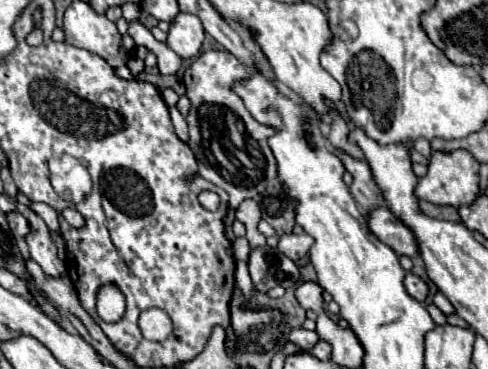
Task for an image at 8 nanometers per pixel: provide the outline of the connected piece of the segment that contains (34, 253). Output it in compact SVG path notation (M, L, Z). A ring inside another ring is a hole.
M18 203L16 206L18 212L22 212L28 222L30 222L30 234L26 236L28 248L30 248L30 258L36 260L40 264L40 268L52 276L52 278L60 278L66 276L66 266L64 262L56 256L56 246L50 238L50 230L44 224L44 220L40 216L36 216L28 206Z

